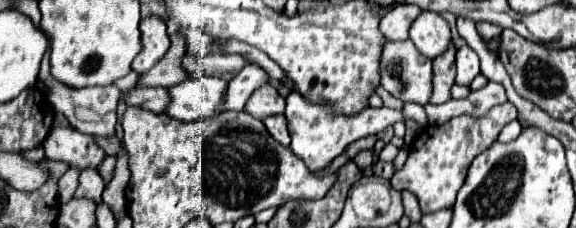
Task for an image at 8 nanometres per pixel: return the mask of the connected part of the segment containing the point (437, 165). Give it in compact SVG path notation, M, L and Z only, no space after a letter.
M505 102L501 106L491 108L491 112L483 118L461 114L441 126L423 128L423 132L411 144L409 158L403 170L393 174L391 186L395 186L397 190L413 192L421 204L421 212L437 212L443 208L453 208L455 196L463 186L471 160L479 152L487 150L497 140L501 128L515 118L517 118L515 106L511 102Z

